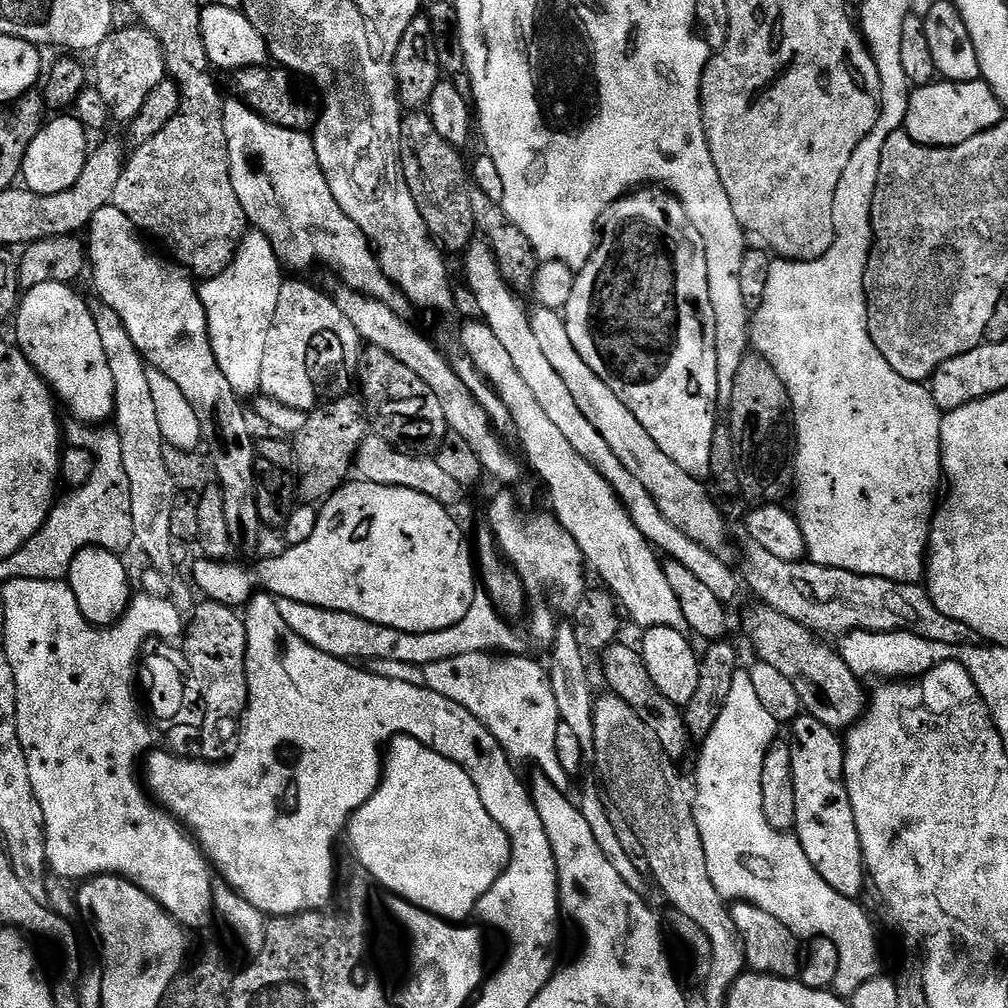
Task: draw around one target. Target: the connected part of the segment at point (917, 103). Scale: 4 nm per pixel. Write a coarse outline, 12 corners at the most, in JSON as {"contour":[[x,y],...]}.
{"contour":[[983,78],[913,91],[903,131],[949,148],[998,126]]}

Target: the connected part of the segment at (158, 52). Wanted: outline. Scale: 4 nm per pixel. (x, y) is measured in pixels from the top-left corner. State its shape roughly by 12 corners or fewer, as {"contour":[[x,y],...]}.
{"contour":[[118,28],[94,49],[94,87],[111,119],[135,120],[166,78],[147,28]]}

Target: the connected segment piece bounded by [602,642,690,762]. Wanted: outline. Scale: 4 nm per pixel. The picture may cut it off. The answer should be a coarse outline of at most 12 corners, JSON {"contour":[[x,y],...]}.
{"contour":[[603,649],[604,680],[646,722],[670,759],[683,761],[684,713],[654,686],[643,656]]}

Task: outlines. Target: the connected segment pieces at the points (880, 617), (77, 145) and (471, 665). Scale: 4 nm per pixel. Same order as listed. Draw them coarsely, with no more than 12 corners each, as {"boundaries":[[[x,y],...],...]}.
{"boundaries":[[[745,539],[757,601],[824,638],[974,634],[919,583],[774,558]],[[75,115],[49,119],[30,142],[22,184],[68,192],[88,161]],[[462,654],[423,687],[566,793],[558,701],[524,654]]]}

